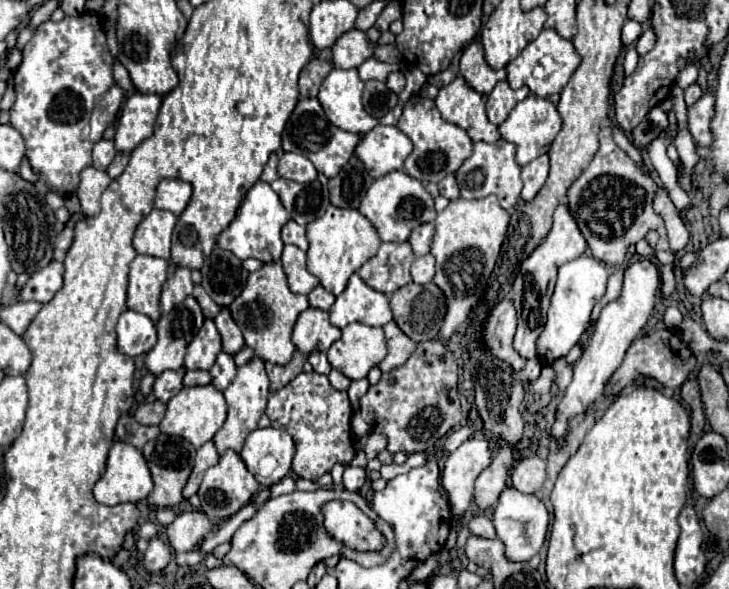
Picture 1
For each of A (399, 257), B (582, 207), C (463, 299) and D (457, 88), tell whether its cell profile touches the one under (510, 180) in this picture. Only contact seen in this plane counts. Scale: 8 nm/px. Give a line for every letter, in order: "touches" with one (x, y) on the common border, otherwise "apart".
A: apart
B: apart
C: touches (485, 197)
D: touches (487, 141)

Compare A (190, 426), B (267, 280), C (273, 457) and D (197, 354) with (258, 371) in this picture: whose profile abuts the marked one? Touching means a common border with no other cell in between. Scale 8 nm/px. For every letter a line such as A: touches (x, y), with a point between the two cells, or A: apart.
A: touches (226, 414)
B: touches (260, 358)
C: touches (246, 437)
D: apart

